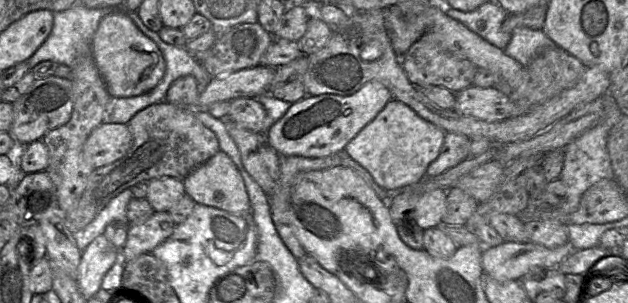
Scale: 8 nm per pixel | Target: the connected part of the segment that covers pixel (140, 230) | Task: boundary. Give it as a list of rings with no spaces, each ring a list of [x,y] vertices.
[[[168,211],[154,212],[141,224],[130,224],[120,257],[125,262],[131,261],[144,253],[151,253],[158,245],[171,236],[176,227]]]

